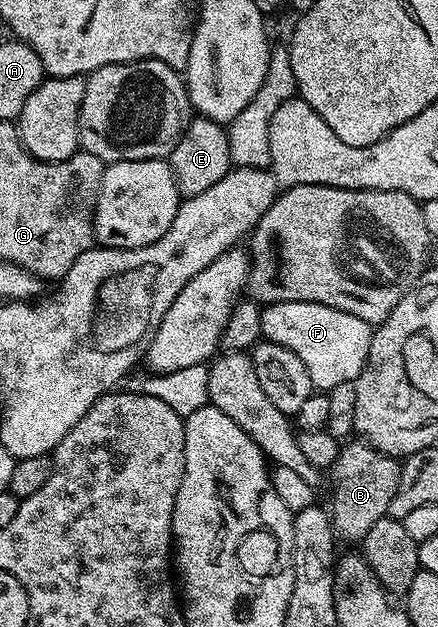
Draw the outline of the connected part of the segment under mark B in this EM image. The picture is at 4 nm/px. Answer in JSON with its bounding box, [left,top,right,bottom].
[331,442,401,544]

